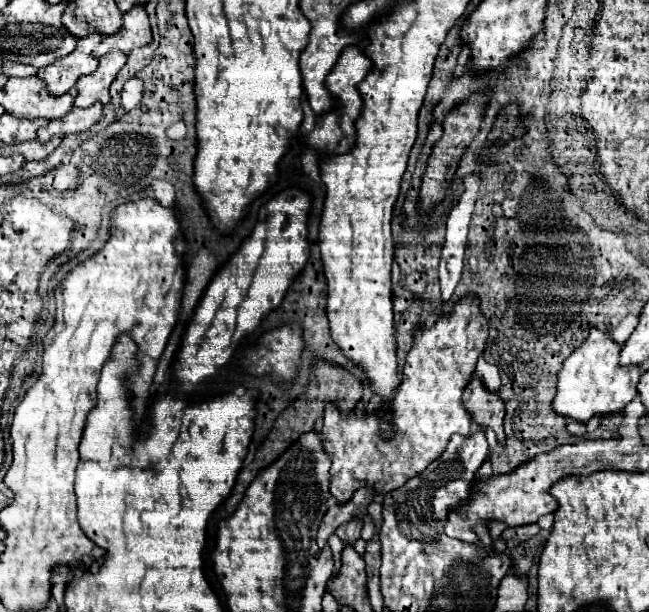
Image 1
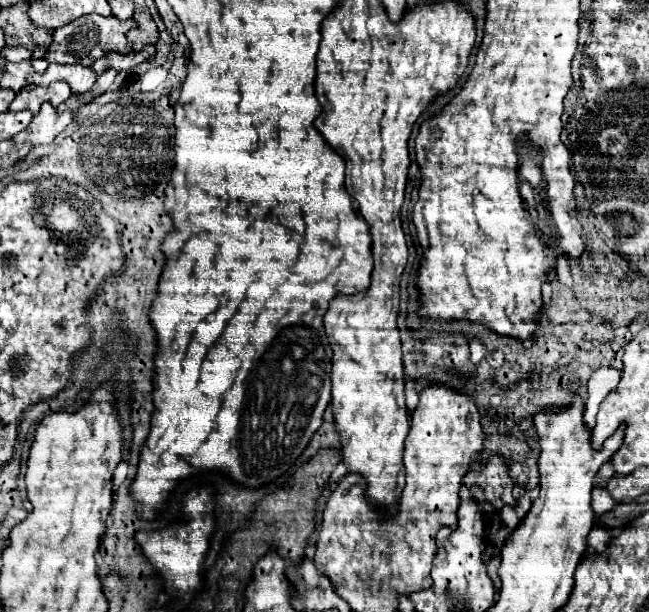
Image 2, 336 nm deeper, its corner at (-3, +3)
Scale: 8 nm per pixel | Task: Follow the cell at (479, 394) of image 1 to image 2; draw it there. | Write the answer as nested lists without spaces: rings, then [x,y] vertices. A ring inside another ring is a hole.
[[[493,453],[483,469],[471,469],[463,483],[477,501],[491,501],[495,511],[501,511],[503,505],[515,505],[513,497],[513,479],[509,477],[509,465],[503,455]]]

